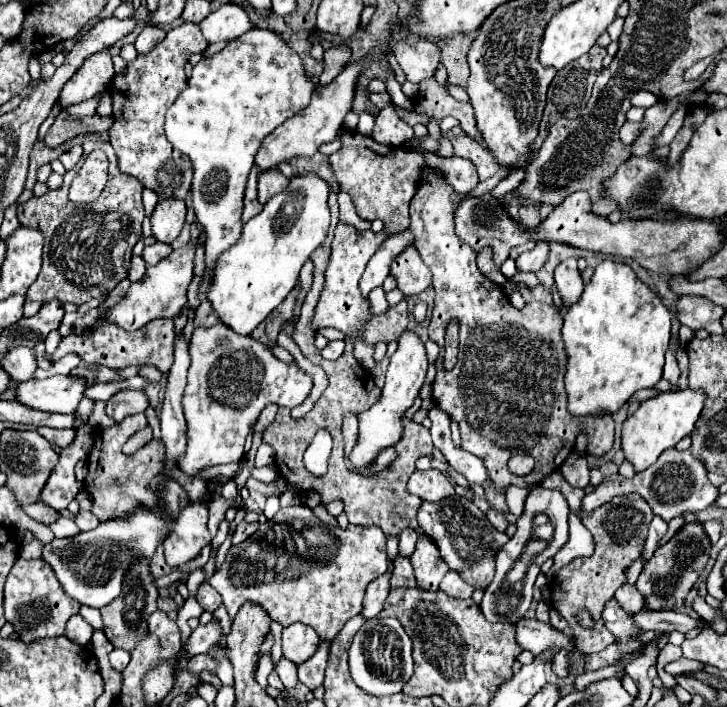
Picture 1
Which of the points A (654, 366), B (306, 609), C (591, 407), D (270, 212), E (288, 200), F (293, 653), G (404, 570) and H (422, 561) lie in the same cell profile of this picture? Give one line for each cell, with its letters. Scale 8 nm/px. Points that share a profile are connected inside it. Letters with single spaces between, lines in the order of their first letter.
A C
B
D E
F
G
H

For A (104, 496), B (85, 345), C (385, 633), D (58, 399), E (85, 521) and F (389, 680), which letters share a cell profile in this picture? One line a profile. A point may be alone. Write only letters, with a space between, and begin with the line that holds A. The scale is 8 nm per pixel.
A
B
C F
D
E

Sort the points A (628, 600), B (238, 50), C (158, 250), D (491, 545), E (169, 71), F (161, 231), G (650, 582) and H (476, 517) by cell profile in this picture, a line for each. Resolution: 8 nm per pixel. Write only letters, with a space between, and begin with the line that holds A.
A
B
C
D H
E
F
G

